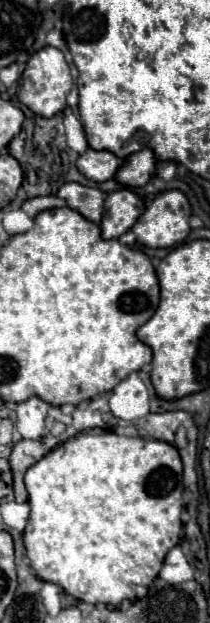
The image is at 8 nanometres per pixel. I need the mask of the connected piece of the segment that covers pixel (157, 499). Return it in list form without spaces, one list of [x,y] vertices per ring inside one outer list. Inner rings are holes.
[[[102,433],[102,435],[76,435],[58,445],[54,451],[50,451],[38,465],[32,465],[26,471],[26,489],[28,489],[28,503],[30,503],[30,521],[24,529],[24,547],[26,555],[30,559],[32,569],[38,573],[40,579],[60,585],[68,595],[72,595],[78,601],[92,603],[92,605],[120,605],[124,599],[134,601],[136,599],[136,587],[144,585],[148,587],[160,573],[166,553],[178,545],[180,531],[182,531],[182,461],[180,453],[174,445],[158,441],[158,439],[146,439],[146,437],[128,437],[128,435],[116,435],[116,433]]]

